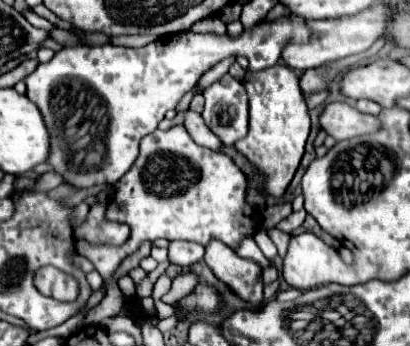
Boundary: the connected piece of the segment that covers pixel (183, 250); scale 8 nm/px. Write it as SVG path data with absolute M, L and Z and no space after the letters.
M169 242L169 260L177 266L191 266L203 258L203 246L193 242Z

